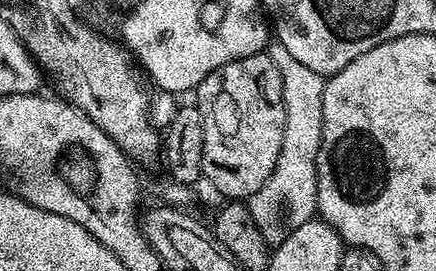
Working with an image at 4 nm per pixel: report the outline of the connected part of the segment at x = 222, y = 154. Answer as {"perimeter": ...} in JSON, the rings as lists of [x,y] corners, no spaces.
{"perimeter":[[[269,53],[253,54],[252,56],[244,56],[244,60],[232,60],[228,64],[224,64],[220,68],[216,68],[208,76],[204,76],[204,80],[196,88],[196,105],[202,117],[203,126],[203,156],[202,156],[202,172],[201,177],[210,181],[226,200],[249,200],[257,190],[266,183],[272,176],[272,172],[276,168],[276,160],[280,156],[280,144],[284,144],[284,92],[282,91],[282,81],[280,80],[280,72],[276,68],[276,64],[270,59]]]}

